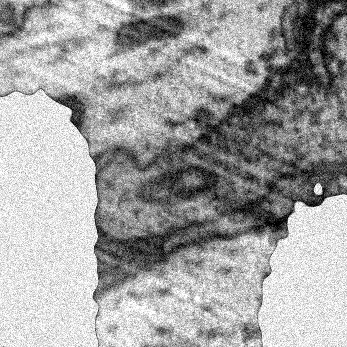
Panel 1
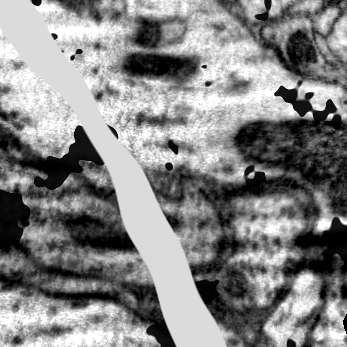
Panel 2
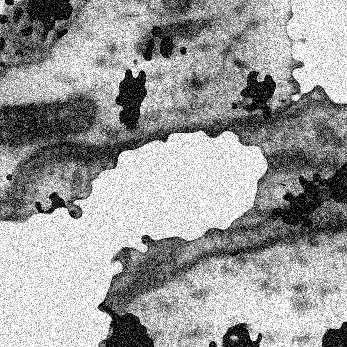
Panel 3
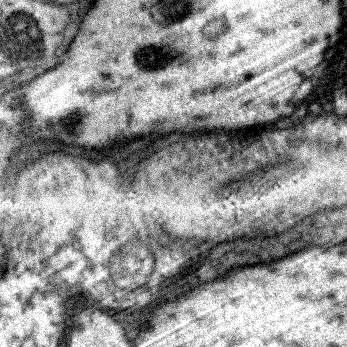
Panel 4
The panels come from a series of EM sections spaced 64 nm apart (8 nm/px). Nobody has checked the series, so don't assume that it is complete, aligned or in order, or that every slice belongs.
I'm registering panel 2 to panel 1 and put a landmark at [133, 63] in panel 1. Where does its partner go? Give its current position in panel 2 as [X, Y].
[177, 101]

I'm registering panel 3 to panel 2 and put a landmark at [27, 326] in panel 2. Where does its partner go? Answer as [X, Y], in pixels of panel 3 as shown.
[279, 274]

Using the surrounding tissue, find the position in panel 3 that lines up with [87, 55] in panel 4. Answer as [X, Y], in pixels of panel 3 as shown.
[90, 46]

